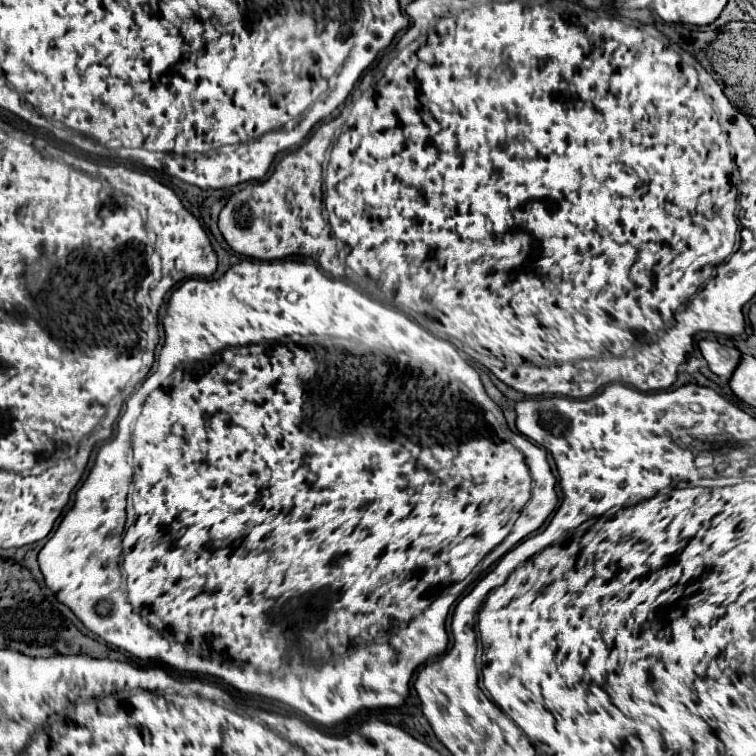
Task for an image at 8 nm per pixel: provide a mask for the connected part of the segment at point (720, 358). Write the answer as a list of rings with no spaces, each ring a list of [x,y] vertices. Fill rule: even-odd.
[[[701,341],[699,343],[699,351],[705,357],[705,361],[709,363],[709,369],[719,375],[719,377],[731,377],[733,371],[737,369],[737,365],[741,363],[741,353],[735,347],[725,347],[717,341]]]

